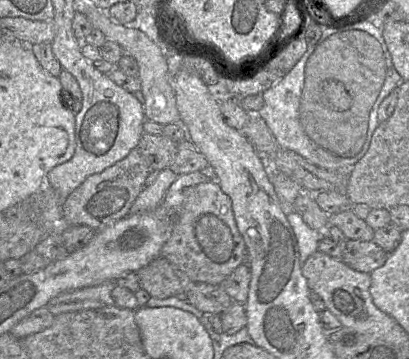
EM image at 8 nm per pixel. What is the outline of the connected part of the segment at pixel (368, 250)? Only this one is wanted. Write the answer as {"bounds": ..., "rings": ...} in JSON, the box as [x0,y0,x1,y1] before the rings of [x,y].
{"bounds":[341,240,388,274],"rings":[[[347,240],[341,260],[354,270],[370,274],[385,264],[388,255],[373,241]]]}

